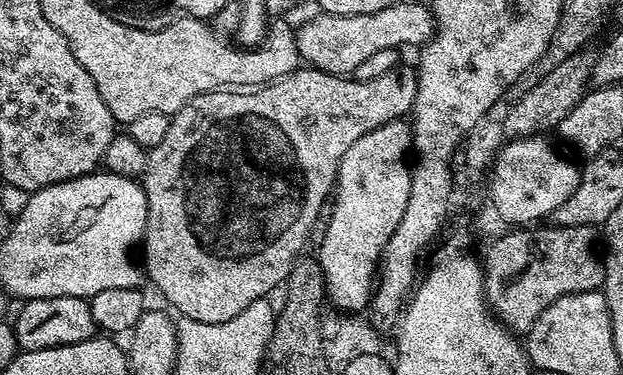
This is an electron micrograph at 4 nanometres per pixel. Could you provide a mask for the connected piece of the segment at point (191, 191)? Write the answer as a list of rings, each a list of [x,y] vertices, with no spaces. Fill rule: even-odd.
[[[301,66],[291,75],[284,76],[281,80],[274,80],[273,83],[258,87],[256,90],[204,92],[191,98],[191,102],[182,106],[178,112],[172,113],[163,142],[148,149],[149,161],[139,183],[145,189],[149,211],[143,237],[143,252],[145,248],[143,272],[148,283],[150,280],[161,291],[162,298],[170,304],[168,307],[174,313],[187,319],[197,319],[199,322],[227,322],[228,319],[241,314],[256,299],[266,299],[272,288],[280,289],[284,285],[292,262],[303,246],[304,238],[307,237],[317,216],[322,215],[324,208],[321,207],[324,206],[325,199],[327,204],[334,191],[341,159],[343,154],[347,154],[347,150],[351,150],[351,142],[363,138],[363,134],[379,126],[390,124],[393,120],[412,113],[417,93],[417,74],[412,67],[403,68],[400,69],[401,76],[397,76],[396,71],[391,71],[374,80],[359,80],[349,76],[333,76],[312,66]]]

